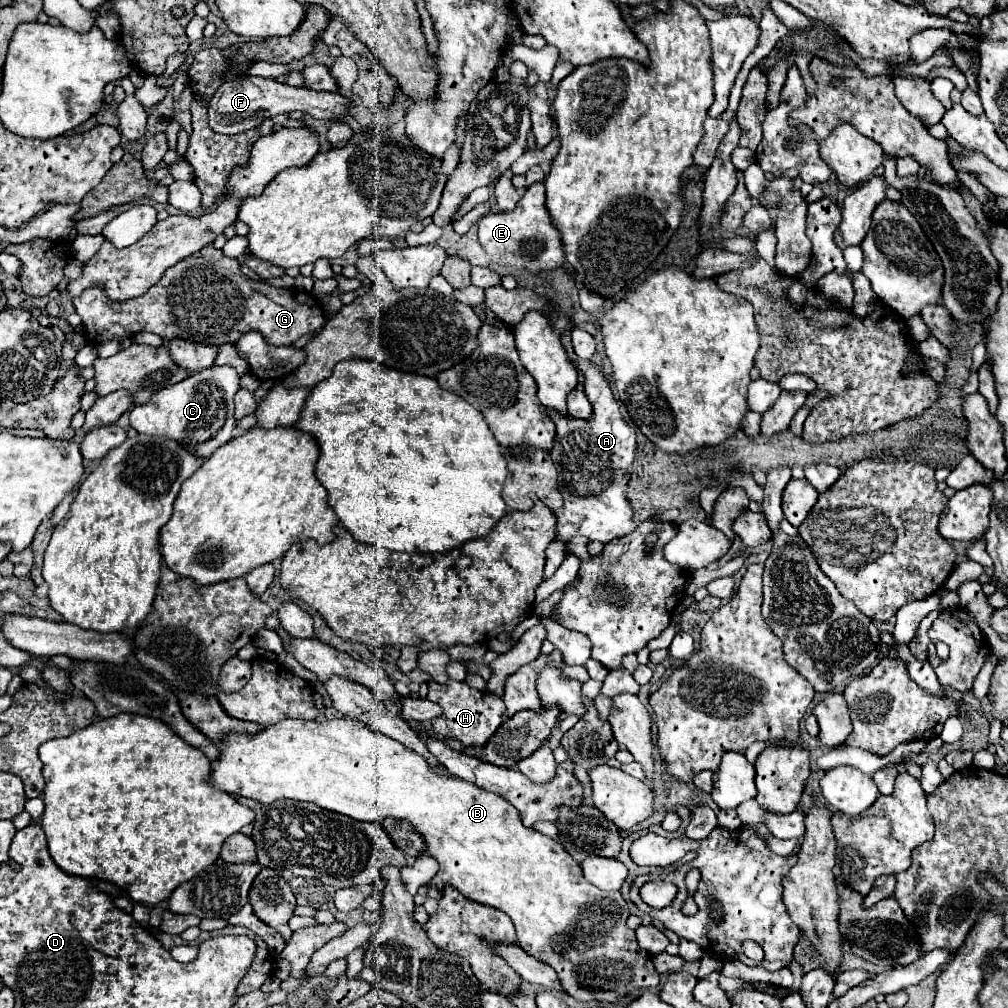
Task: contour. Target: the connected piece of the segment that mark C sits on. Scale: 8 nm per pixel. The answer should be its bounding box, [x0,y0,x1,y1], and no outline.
[130,365,240,459]

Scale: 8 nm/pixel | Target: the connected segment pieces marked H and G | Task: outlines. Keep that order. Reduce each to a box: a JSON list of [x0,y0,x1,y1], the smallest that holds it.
[[428,679,504,747],[74,245,326,345]]

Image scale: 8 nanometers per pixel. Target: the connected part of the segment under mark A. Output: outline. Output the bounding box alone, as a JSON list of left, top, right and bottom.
[548,365,636,543]

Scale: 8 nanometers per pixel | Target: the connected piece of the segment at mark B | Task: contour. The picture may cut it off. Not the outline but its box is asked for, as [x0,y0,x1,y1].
[210,719,660,1003]

